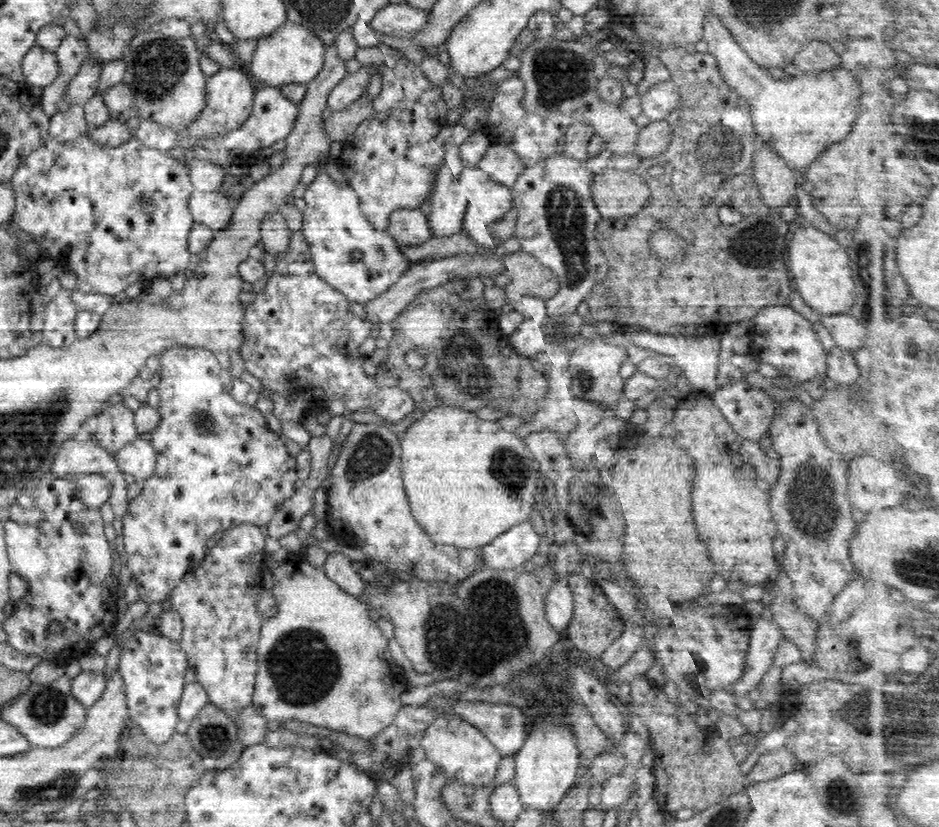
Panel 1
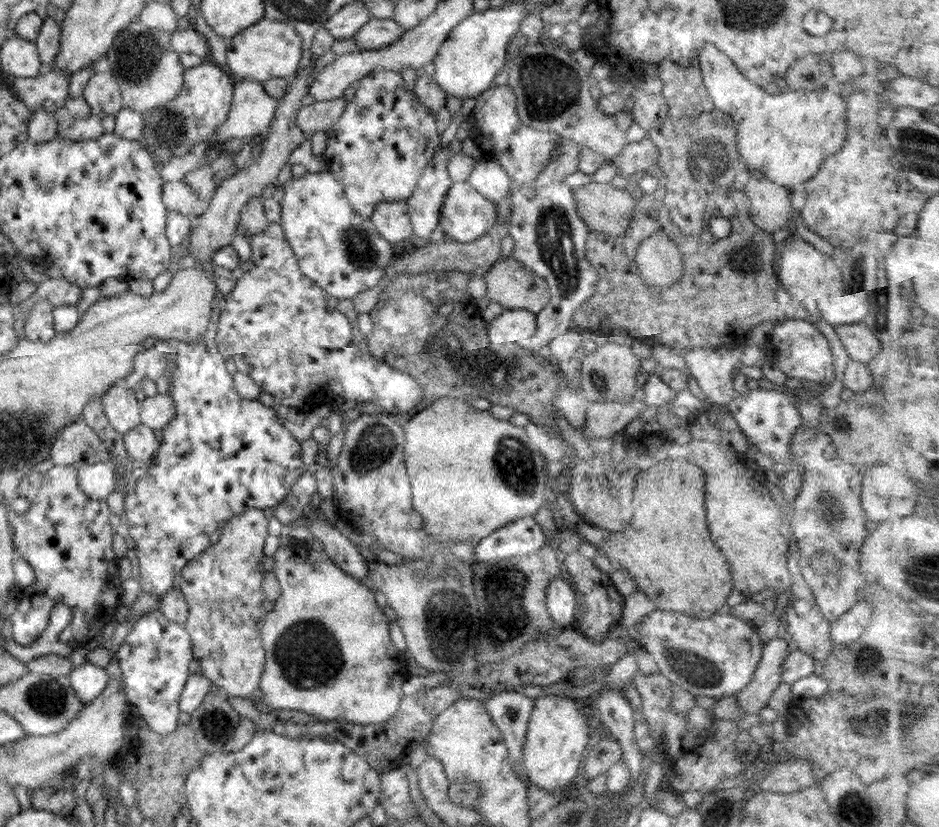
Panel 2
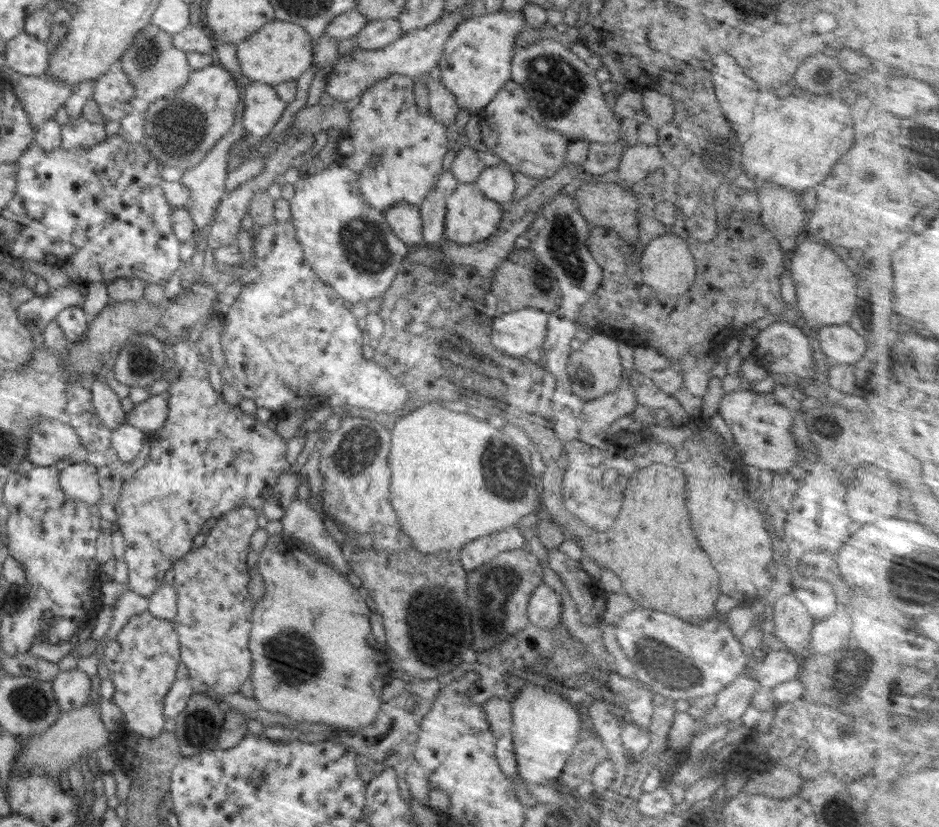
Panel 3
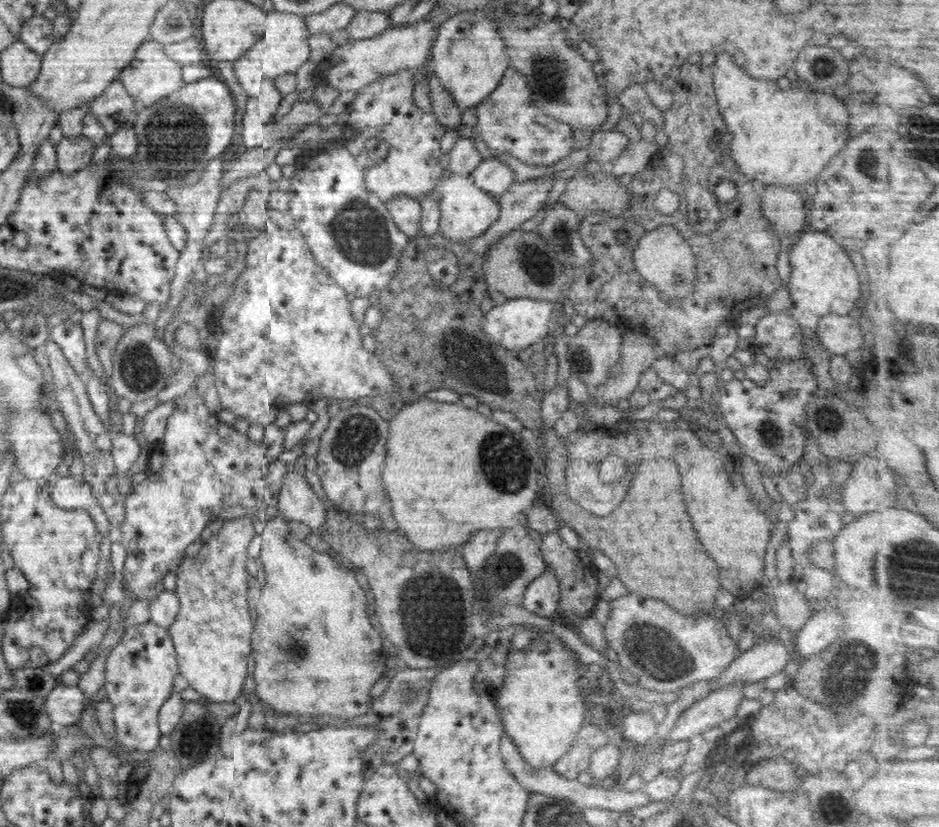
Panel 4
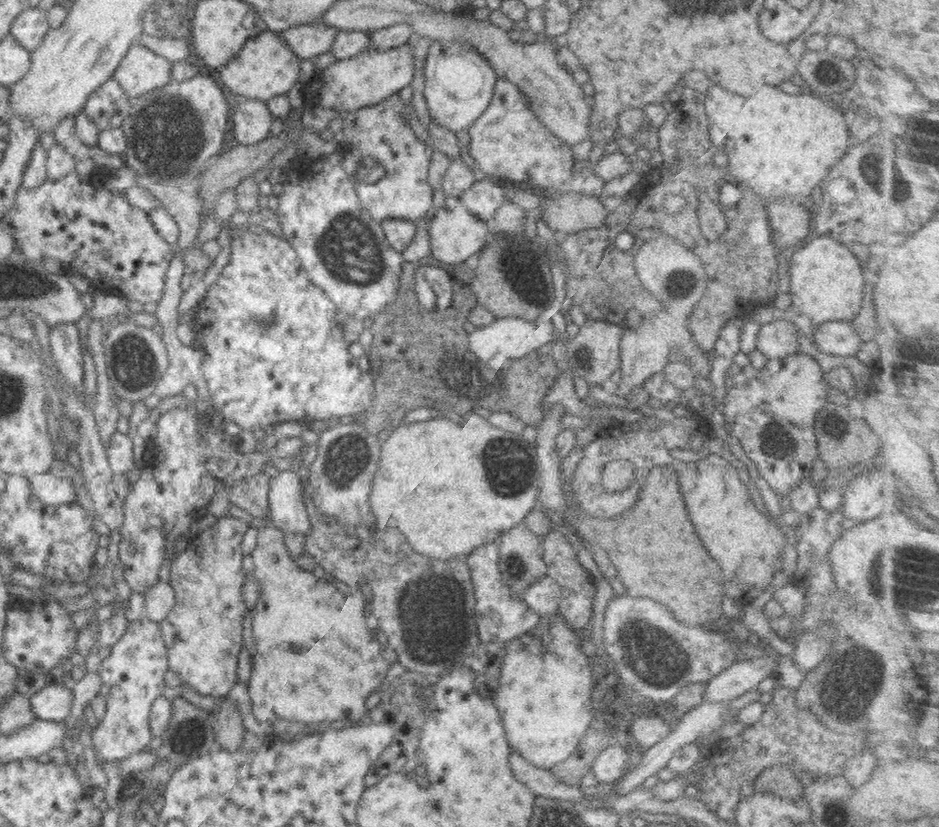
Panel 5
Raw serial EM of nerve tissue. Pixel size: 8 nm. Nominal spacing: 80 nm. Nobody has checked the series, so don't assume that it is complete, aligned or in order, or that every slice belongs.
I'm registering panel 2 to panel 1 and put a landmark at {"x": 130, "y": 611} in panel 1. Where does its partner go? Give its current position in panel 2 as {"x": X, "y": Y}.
{"x": 136, "y": 599}

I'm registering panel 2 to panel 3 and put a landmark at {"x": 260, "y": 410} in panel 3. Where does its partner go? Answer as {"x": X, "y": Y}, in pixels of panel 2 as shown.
{"x": 272, "y": 409}

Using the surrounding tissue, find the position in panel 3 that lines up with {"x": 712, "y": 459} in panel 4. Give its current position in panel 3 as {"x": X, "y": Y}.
{"x": 711, "y": 470}

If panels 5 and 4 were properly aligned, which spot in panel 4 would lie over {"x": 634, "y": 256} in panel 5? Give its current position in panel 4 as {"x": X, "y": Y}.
{"x": 629, "y": 252}

